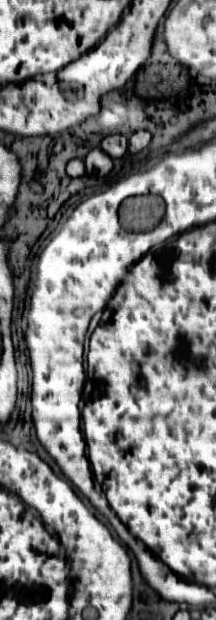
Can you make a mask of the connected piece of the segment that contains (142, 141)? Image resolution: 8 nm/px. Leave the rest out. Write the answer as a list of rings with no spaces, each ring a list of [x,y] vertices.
[[[146,130],[134,132],[134,134],[130,136],[130,152],[136,154],[136,152],[144,150],[144,148],[150,144],[150,140],[152,140],[152,134],[150,134],[150,132],[146,132]]]

